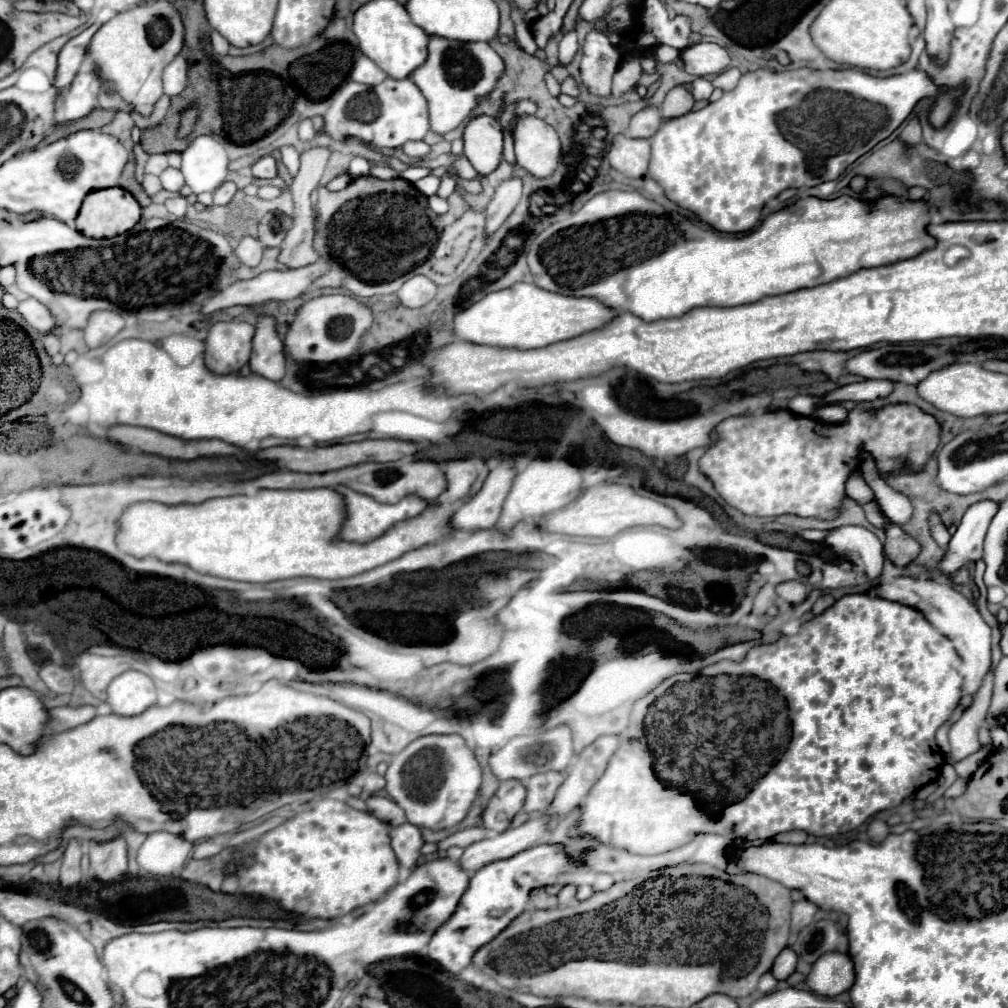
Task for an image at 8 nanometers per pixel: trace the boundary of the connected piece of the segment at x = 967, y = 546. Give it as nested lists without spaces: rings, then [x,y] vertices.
[[[982,500],[968,508],[946,548],[944,560],[940,562],[940,574],[952,574],[966,562],[976,562],[982,558],[982,544],[996,512],[998,502],[994,500]]]

